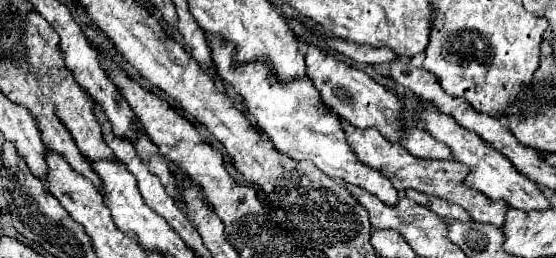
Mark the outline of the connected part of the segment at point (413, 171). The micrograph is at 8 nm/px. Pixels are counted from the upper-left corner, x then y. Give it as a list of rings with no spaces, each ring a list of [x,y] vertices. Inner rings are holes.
[[[347,123],[345,127],[345,135],[347,135],[347,143],[353,149],[353,153],[357,153],[359,161],[367,167],[377,169],[379,173],[383,173],[399,191],[399,195],[403,195],[407,189],[417,189],[423,191],[427,195],[435,195],[441,199],[447,199],[451,203],[461,205],[463,209],[467,209],[467,213],[473,217],[473,221],[479,223],[491,223],[497,227],[503,227],[503,217],[505,211],[509,209],[503,203],[491,203],[485,195],[475,189],[469,189],[463,185],[463,181],[469,173],[469,167],[457,161],[433,161],[433,159],[417,159],[411,153],[407,153],[401,145],[387,141],[377,129],[357,129],[351,123]]]

